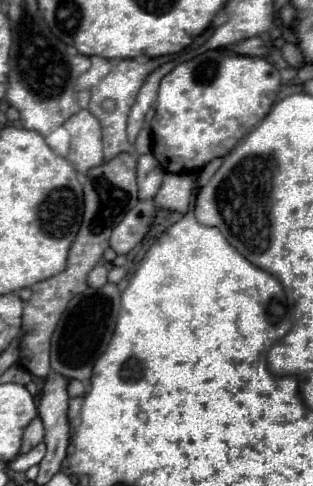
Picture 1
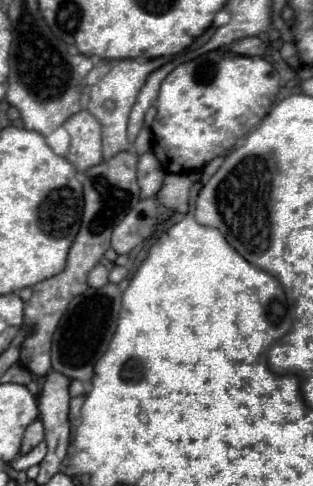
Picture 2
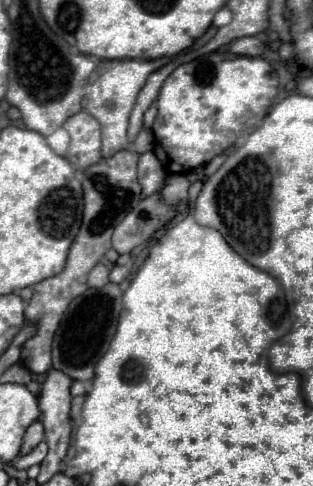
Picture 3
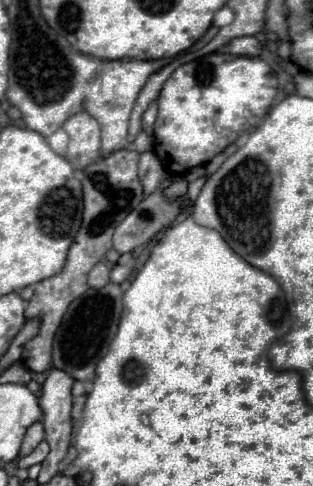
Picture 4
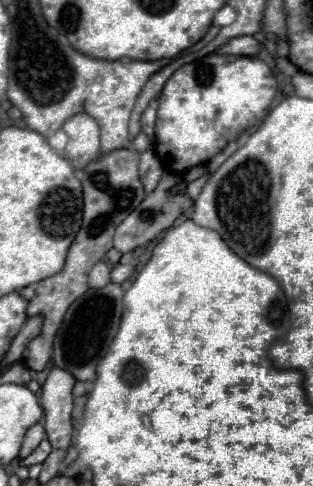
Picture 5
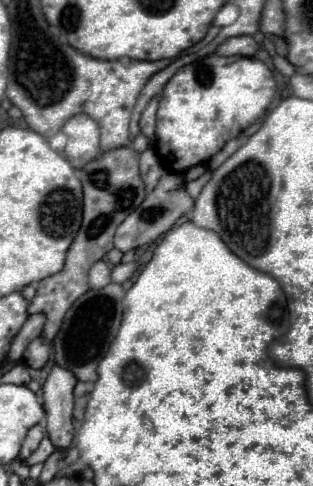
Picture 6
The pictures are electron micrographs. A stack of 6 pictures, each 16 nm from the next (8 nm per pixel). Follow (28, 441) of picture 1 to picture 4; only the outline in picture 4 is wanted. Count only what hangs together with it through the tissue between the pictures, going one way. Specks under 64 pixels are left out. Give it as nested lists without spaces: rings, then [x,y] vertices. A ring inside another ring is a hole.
[[[34,422],[34,424],[26,430],[26,436],[24,436],[24,442],[22,442],[20,456],[26,456],[28,452],[32,452],[32,448],[36,448],[42,440],[44,440],[44,428],[42,428],[42,422]]]

